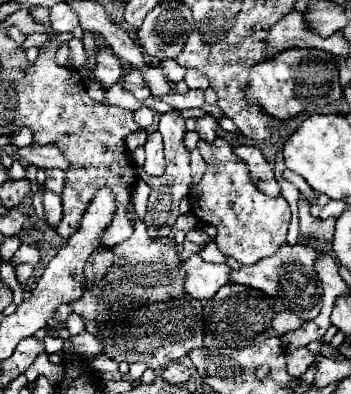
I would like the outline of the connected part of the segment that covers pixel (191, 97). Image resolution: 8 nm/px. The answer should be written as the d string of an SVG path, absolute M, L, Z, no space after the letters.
M187 91L185 95L179 93L164 95L160 98L165 103L179 109L193 109L193 107L203 107L205 99L203 99L203 91Z

